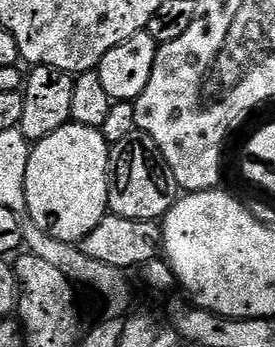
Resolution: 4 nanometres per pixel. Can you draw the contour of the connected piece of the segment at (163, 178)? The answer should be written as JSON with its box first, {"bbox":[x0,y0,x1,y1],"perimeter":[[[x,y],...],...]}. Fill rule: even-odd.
{"bbox":[107,130,181,221],"perimeter":[[[138,130],[110,145],[111,171],[107,173],[107,206],[110,215],[134,220],[162,221],[181,195],[177,178],[165,162],[165,154],[151,136]]]}

